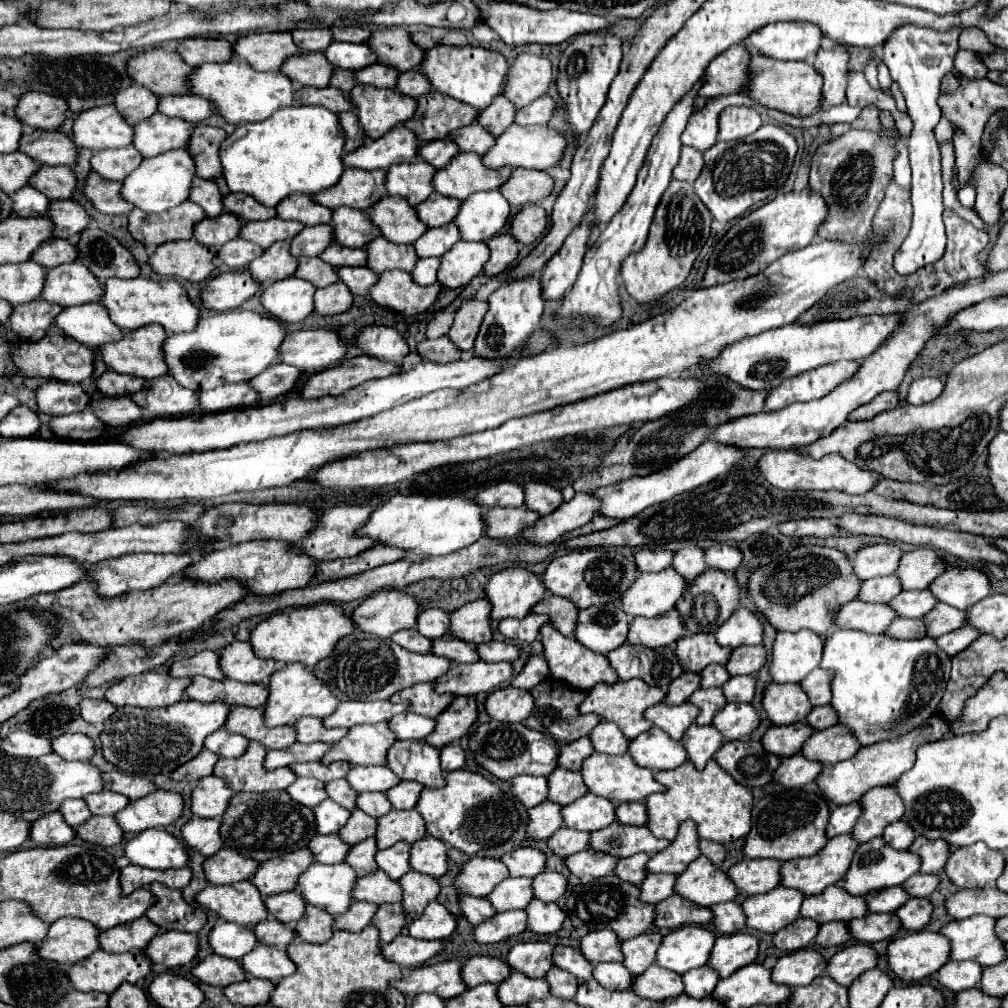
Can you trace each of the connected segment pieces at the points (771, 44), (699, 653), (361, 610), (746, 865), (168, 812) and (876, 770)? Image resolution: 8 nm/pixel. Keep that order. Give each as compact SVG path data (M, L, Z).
M774 22L760 30L756 30L752 36L746 38L744 46L752 54L772 54L780 60L810 60L816 56L818 48L824 44L824 32L808 22Z
M688 634L676 644L676 654L684 670L690 672L702 672L712 662L726 664L730 652L730 648L724 648L716 642L714 634Z
M380 590L354 610L352 620L364 632L390 638L398 630L416 626L418 602L402 590Z
M742 860L730 868L730 878L742 892L764 894L780 886L780 860Z
M156 790L148 798L128 804L128 810L116 814L124 832L144 832L146 828L166 828L176 822L184 812L184 800L176 792Z
M934 714L928 719L927 724L918 726L916 730L912 730L912 732L900 736L900 738L876 742L876 744L872 744L868 748L862 748L850 760L836 762L836 764L826 764L816 782L818 782L824 798L828 798L828 804L842 806L842 804L848 804L848 802L858 802L868 790L872 790L876 786L882 786L882 784L894 784L906 770L910 770L914 766L916 748L920 744L924 744L924 742L942 740L944 730L950 732L950 724L946 722L946 728L944 728L944 718Z

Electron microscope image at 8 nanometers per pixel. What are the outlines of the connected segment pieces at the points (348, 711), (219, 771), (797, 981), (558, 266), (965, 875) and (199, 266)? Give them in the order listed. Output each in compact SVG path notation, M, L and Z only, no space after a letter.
M390 700L378 702L342 702L334 714L324 718L324 726L328 728L352 728L356 724L378 724L388 722L392 716L406 712L410 702L392 704Z
M250 742L248 750L240 758L220 758L214 766L214 774L224 778L234 792L270 792L270 790L286 790L296 774L286 768L266 770L266 746L260 742Z
M804 948L800 952L790 952L778 958L776 966L772 968L772 980L778 984L788 986L808 986L814 978L826 972L826 960L818 950Z
M588 214L582 220L582 224L576 226L576 230L566 238L558 254L554 254L546 262L540 274L544 300L560 300L566 294L566 290L572 288L580 272L582 258L586 254L586 242L590 232L592 232L592 216Z
M978 842L974 846L956 848L948 858L946 874L954 880L954 884L960 884L960 888L984 888L1002 876L1004 866L1006 860L998 850L992 850L984 846L984 842Z
M194 238L166 242L150 256L150 266L154 272L164 276L176 276L180 280L202 282L210 278L216 264L216 248L202 246Z

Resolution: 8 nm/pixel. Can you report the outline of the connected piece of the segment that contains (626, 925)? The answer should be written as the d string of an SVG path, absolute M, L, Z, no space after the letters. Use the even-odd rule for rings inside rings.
M616 874L572 886L570 896L564 898L564 910L568 912L574 928L586 928L586 932L610 928L618 934L620 940L644 934L650 930L656 916L656 906L640 900L640 888L636 884L620 880Z

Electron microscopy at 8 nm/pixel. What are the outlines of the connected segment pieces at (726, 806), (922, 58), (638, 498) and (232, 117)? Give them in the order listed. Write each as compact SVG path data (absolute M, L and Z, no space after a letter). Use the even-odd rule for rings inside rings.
M686 762L674 770L662 770L656 780L666 786L664 792L646 798L648 806L648 828L654 836L674 840L678 828L684 820L694 820L700 838L728 844L740 840L750 832L750 812L754 804L752 790L738 784L728 772L724 772L716 762L708 762L704 770L696 770L692 762Z
M902 26L896 30L884 44L884 64L888 66L892 80L900 86L900 92L906 100L906 112L912 118L912 132L908 138L910 164L912 164L912 228L902 242L900 250L894 254L894 270L900 276L914 274L918 268L932 264L942 258L946 246L944 222L942 222L942 164L940 148L934 138L934 126L938 124L942 112L936 104L940 94L940 82L946 74L954 72L954 58L958 52L960 30L936 32L916 26Z
M706 440L702 442L692 454L680 458L678 462L672 462L670 466L652 472L648 476L634 476L626 482L618 482L612 486L602 486L598 490L592 492L594 498L600 500L600 516L608 516L608 518L616 518L616 520L626 520L632 518L636 514L640 514L642 510L646 510L652 504L662 504L668 502L670 498L690 492L706 482L712 482L714 478L718 478L720 474L726 474L736 462L740 462L744 458L744 450L740 450L738 446L732 444L720 444L720 442L712 442Z
M230 60L224 64L204 64L194 68L190 74L190 90L196 96L208 98L218 108L218 114L232 124L246 124L246 122L262 122L270 118L276 110L284 106L292 106L294 102L294 86L292 80L277 72L258 72L244 60Z

